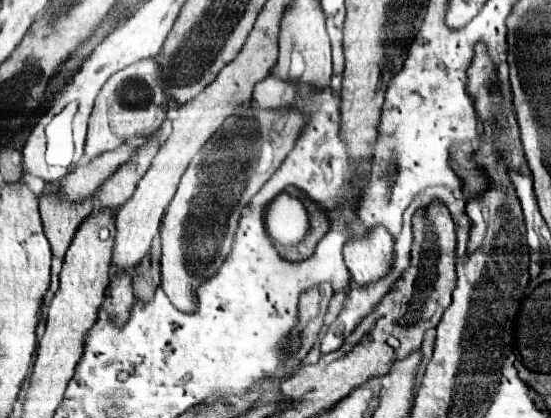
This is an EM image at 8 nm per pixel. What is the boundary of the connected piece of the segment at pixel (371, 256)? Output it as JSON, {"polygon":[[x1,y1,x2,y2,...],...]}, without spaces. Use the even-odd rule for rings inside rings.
{"polygon":[[376,228,366,238,352,238,344,244,344,262,362,288,388,276,394,264,394,240,384,228]]}

